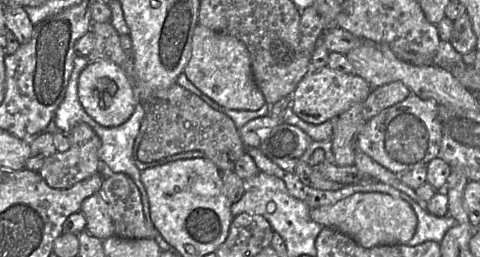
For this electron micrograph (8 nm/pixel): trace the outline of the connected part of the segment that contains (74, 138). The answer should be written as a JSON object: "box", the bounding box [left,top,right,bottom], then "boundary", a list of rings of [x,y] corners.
{"box":[39,123,101,189],"boundary":[[[86,123],[77,124],[69,133],[70,148],[46,157],[39,173],[54,189],[69,189],[76,183],[101,172],[98,150],[101,140]]]}

